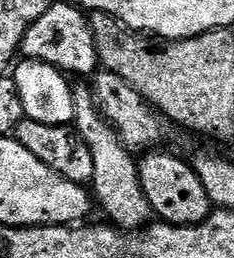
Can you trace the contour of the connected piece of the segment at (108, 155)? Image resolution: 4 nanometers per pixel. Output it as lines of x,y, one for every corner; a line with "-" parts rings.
79,83
74,86
73,107
73,128
81,135
81,139
85,139
85,147
89,147
93,155
93,179
90,188
98,208
100,205
107,216
104,218
116,227
146,226
152,220
153,214
149,199
145,197
145,187
141,187
139,161
131,158
134,157
132,150
120,139
115,126
104,117
90,84

